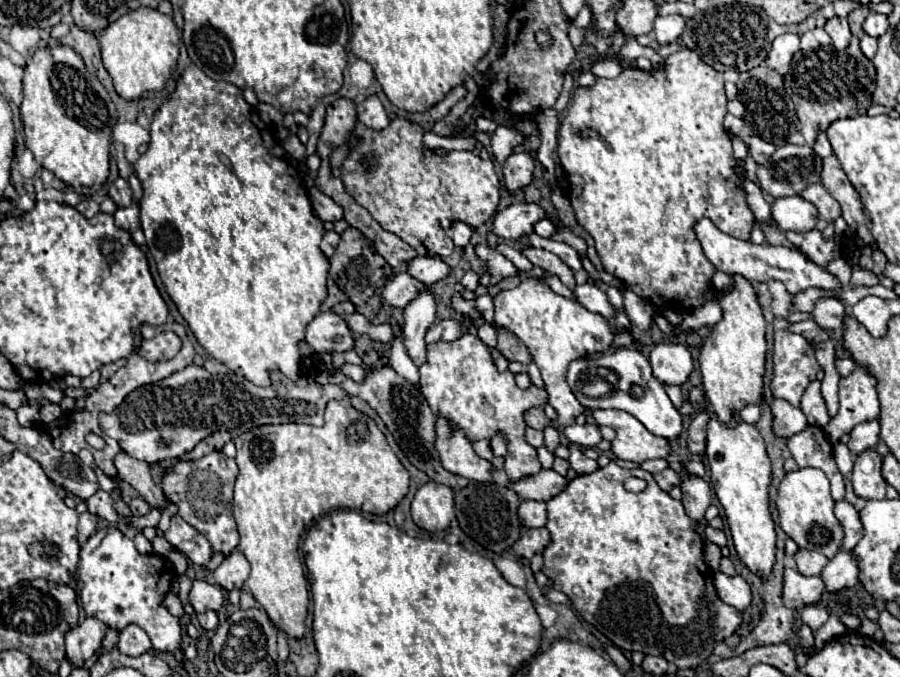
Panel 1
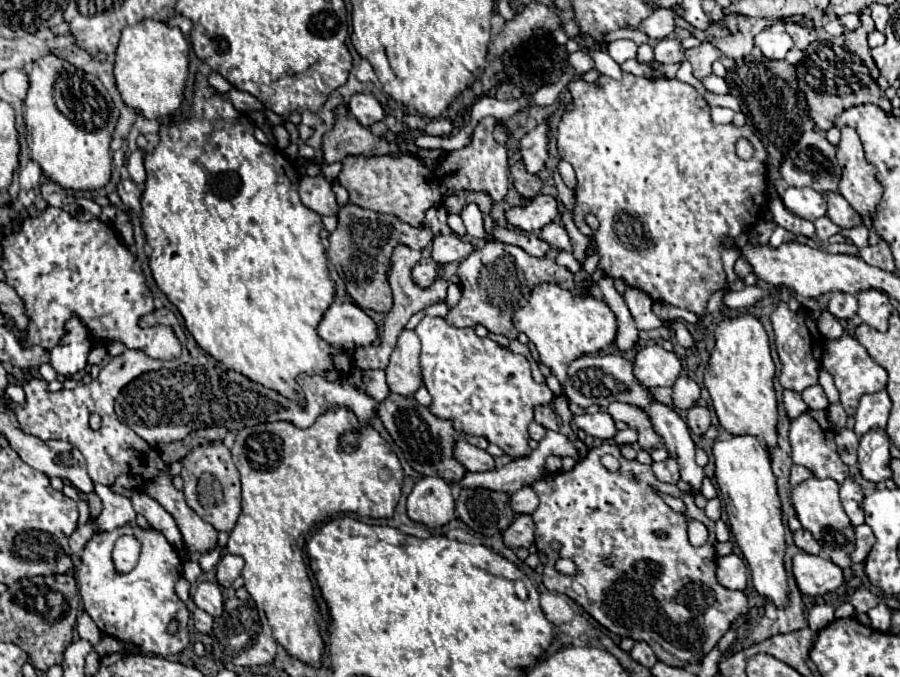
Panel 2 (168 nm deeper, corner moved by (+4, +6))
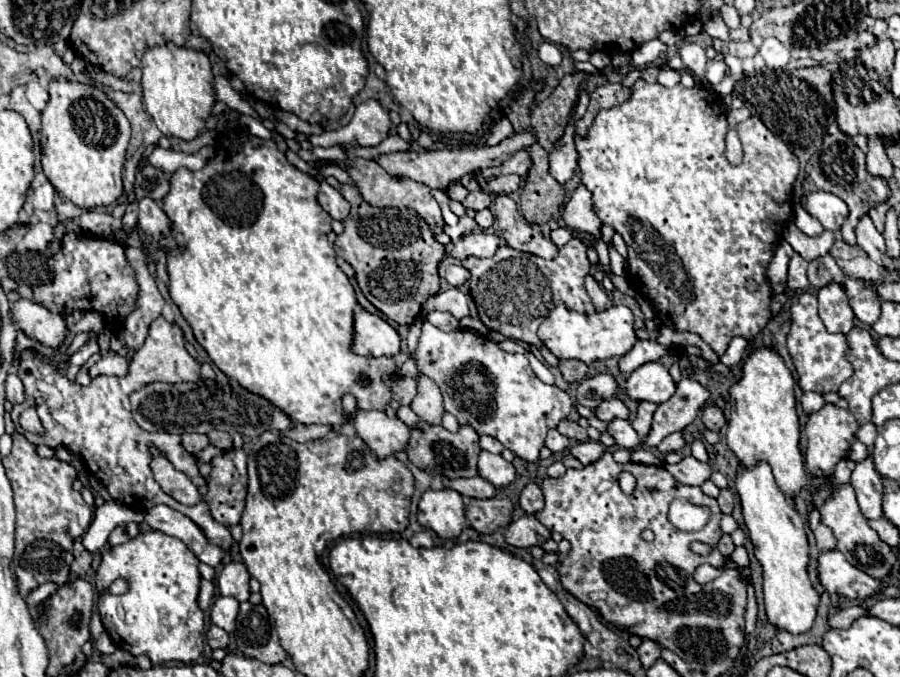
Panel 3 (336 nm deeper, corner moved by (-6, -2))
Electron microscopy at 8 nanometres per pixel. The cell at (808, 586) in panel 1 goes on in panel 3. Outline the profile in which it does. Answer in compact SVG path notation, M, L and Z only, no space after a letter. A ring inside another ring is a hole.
M838 550L822 552L818 558L818 578L828 594L846 598L866 598L880 590L880 582L862 570L856 570Z

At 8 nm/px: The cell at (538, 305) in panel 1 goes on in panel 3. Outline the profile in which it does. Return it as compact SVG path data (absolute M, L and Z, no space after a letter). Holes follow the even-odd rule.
M558 304L550 316L546 316L538 328L538 336L542 344L558 358L558 360L582 360L584 364L592 364L596 360L606 360L612 356L624 356L636 342L634 334L634 316L626 306L608 306L602 312L584 314L576 310L568 310L564 304Z

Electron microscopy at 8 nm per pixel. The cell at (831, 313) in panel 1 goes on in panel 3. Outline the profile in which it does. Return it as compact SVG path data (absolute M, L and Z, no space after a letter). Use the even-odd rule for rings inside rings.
M864 288L858 296L852 296L850 306L854 310L854 316L864 324L874 324L880 316L880 298L876 298L870 288Z

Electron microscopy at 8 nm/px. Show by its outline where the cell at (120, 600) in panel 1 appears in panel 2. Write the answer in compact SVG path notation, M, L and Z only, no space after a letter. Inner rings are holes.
M130 524L120 526L112 532L96 532L88 540L80 558L82 566L78 570L78 582L82 604L84 610L90 614L90 618L106 636L118 638L120 642L136 644L142 648L142 652L156 656L178 654L182 648L188 648L190 612L174 592L174 584L182 576L182 562L176 548L170 542L166 542L166 538L160 532ZM124 534L132 534L138 538L138 542L142 544L142 554L136 568L130 574L116 574L112 562L112 548L114 542ZM172 618L178 618L180 622L178 634L166 632L168 622Z

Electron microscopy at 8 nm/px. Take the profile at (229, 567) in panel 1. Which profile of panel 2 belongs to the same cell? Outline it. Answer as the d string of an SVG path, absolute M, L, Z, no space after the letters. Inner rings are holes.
M224 554L216 566L216 582L222 586L222 588L230 588L232 582L240 576L244 568L244 560L240 556L234 556L234 554Z

